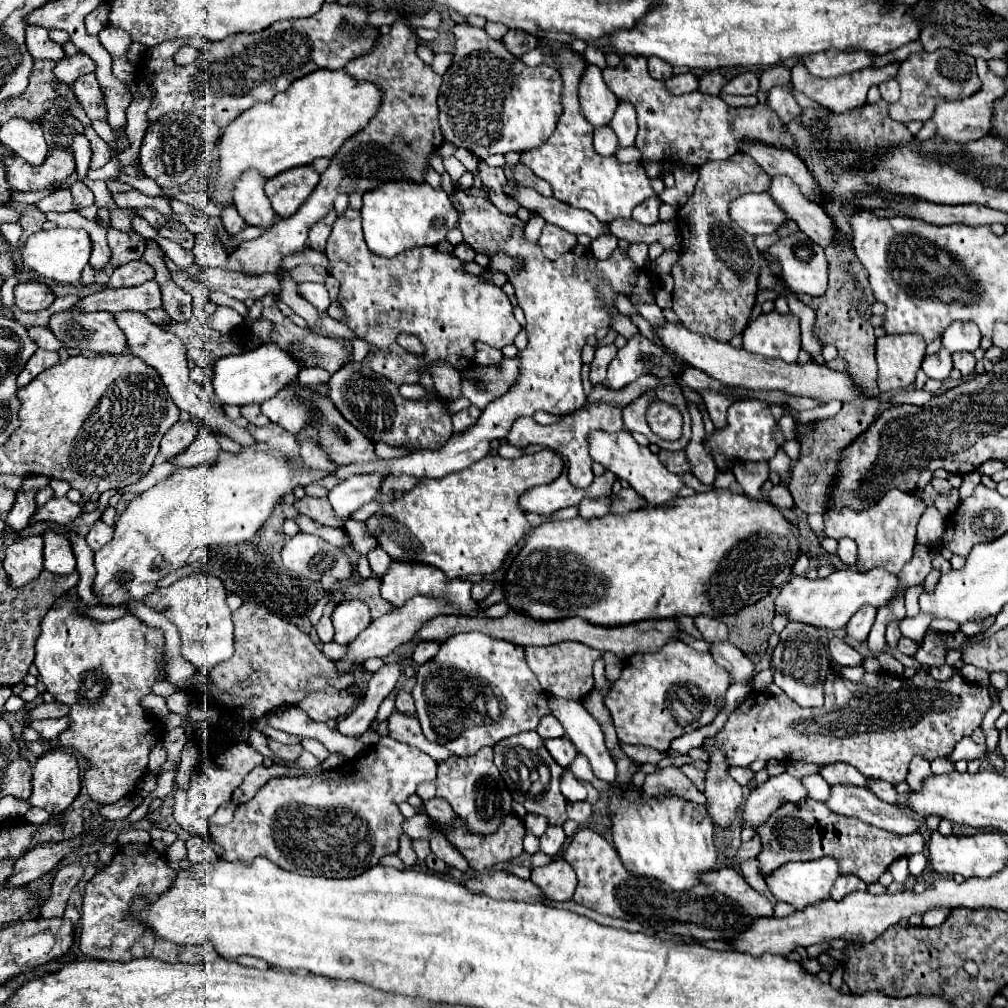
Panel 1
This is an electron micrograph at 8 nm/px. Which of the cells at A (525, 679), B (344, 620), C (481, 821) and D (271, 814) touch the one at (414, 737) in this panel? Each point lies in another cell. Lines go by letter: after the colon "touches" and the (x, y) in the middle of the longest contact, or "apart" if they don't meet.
A: touches (430, 740)
B: apart
C: touches (445, 759)
D: touches (414, 746)

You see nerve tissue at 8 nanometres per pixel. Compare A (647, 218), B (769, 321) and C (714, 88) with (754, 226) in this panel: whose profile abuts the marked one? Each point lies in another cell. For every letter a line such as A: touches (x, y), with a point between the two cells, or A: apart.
A: apart
B: apart
C: apart

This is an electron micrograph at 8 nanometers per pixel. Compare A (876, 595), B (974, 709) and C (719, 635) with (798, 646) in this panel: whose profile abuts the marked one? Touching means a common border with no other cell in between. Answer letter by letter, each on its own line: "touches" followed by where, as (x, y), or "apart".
A: touches (806, 623)
B: touches (809, 707)
C: apart

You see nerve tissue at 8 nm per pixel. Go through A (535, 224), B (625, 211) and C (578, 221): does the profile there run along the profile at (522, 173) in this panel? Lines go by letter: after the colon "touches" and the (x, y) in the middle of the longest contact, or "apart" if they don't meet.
A: apart
B: touches (538, 176)
C: touches (534, 190)

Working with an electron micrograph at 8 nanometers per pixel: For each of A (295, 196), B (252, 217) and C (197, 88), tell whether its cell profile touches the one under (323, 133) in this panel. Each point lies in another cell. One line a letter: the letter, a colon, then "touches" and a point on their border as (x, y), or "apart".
A: touches (288, 170)
B: touches (250, 169)
C: touches (280, 92)

